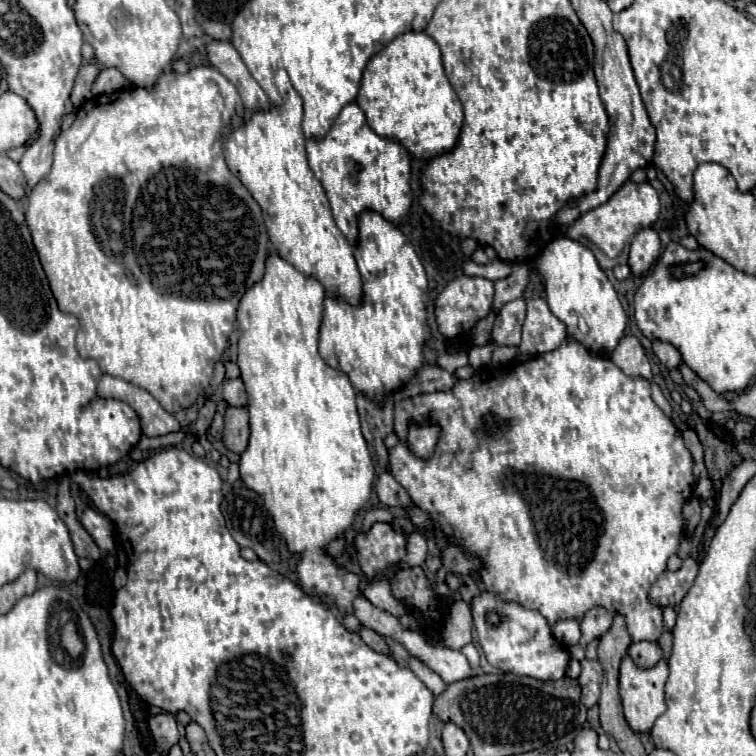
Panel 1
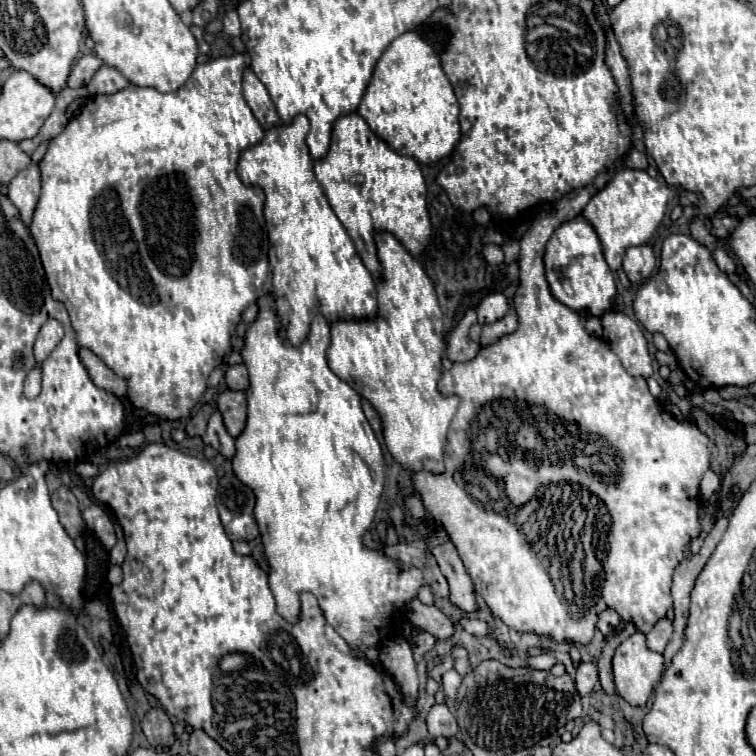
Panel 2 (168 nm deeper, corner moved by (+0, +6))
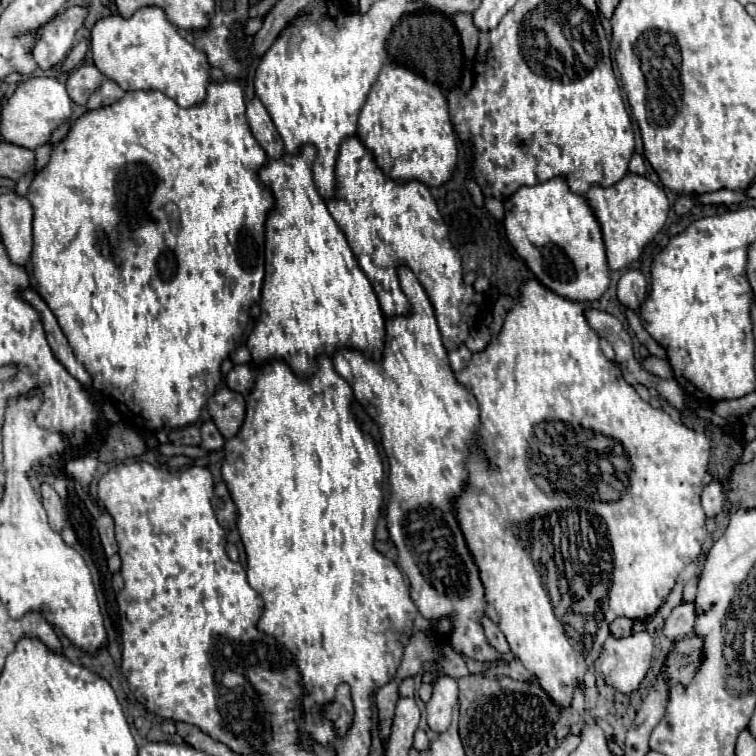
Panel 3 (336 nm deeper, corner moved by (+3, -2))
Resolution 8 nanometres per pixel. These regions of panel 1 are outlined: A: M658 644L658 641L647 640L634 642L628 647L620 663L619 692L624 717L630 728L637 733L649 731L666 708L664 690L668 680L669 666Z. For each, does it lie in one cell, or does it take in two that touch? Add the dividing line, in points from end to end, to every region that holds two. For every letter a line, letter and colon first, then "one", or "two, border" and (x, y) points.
A: two, border (626, 653), (636, 663), (644, 667), (649, 667), (662, 657)

